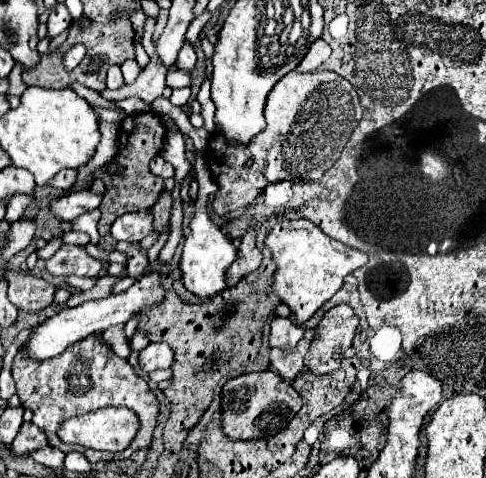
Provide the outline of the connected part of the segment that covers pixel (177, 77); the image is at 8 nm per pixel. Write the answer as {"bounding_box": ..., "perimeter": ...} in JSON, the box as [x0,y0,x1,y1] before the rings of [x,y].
{"bounding_box":[167,71,191,89],"perimeter":[[[169,71],[167,73],[167,85],[171,89],[175,89],[175,87],[189,87],[189,83],[191,83],[191,77],[187,73],[183,73],[183,71]]]}

